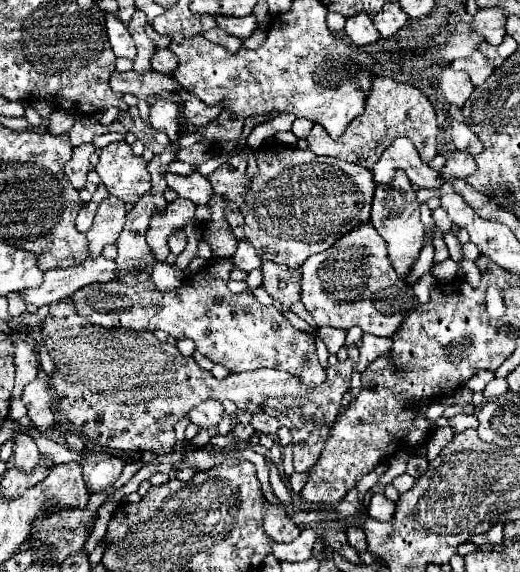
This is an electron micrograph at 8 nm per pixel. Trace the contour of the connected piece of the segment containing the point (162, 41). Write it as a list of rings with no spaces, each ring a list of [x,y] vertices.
[[[150,23],[146,25],[146,33],[150,35],[150,39],[154,41],[154,45],[156,45],[158,49],[162,49],[162,47],[170,47],[170,41],[172,41],[172,39],[170,39],[168,35],[160,35],[160,33],[156,33],[156,31],[152,29]]]

